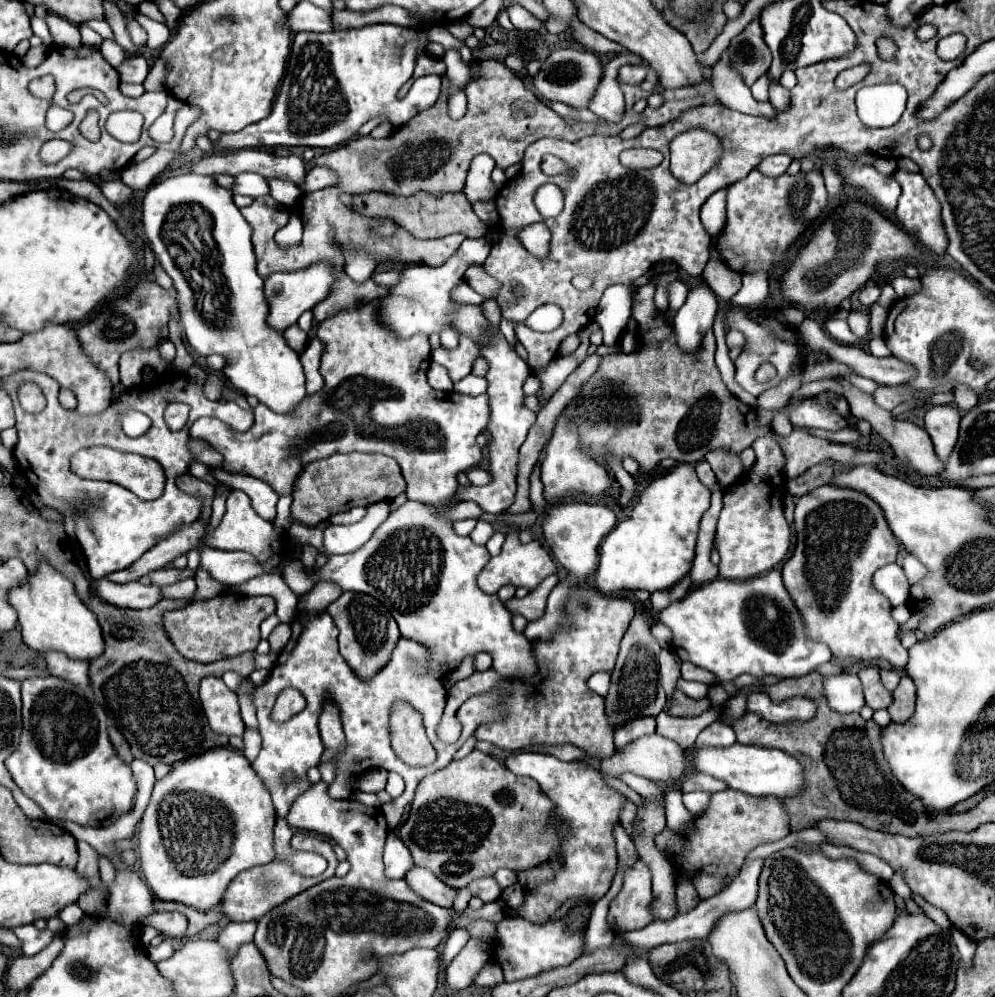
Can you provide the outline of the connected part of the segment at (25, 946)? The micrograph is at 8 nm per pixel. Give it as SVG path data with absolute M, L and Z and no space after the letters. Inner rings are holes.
M33 924L21 925L21 927L15 927L13 930L17 938L22 942L21 949L26 956L33 956L42 951L51 943L51 937L54 936L51 931L35 929ZM26 931L29 931L29 935L26 935Z

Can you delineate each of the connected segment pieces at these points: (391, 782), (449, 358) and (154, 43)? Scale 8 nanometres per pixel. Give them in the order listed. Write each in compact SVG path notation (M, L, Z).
M394 772L388 773L385 791L392 797L399 797L404 791L405 783L402 777Z
M461 337L459 339L459 347L457 349L433 349L431 351L431 359L439 365L443 365L449 371L449 377L453 381L461 381L465 375L471 373L471 365L475 361L475 357L479 357L479 347L469 339L469 337Z
M137 11L137 15L135 15L135 21L139 21L139 25L147 31L147 35L149 35L147 47L149 47L149 49L159 49L161 45L165 45L165 43L169 41L169 29L167 29L167 25L157 23L157 21L145 17L145 15L139 13L139 11Z

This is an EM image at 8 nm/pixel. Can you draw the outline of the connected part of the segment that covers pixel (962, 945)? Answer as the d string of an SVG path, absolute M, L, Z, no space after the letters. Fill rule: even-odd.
M955 927L951 928L951 935L952 935L953 942L955 943L958 951L960 952L962 963L966 967L971 967L972 960L973 960L972 958L975 954L974 950L976 950L975 942L972 942L971 939L969 939L969 937L961 933L961 931L959 931Z

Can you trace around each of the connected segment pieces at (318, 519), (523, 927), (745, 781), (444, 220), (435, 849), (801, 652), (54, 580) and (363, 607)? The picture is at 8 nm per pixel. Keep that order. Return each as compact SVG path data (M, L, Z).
M347 453L331 455L325 459L311 461L303 467L301 475L293 485L293 519L317 525L328 520L335 513L347 511L351 507L367 507L371 503L391 501L405 491L405 479L395 459L387 455L369 455L369 453Z
M507 915L503 921L497 923L497 945L493 949L503 973L505 981L517 981L519 977L535 977L537 973L569 965L583 953L583 935L567 935L565 933L565 923L555 921L555 923L545 923L537 925L521 917Z
M741 745L731 747L695 747L693 765L697 771L713 775L715 779L725 781L731 789L747 795L775 795L775 797L797 797L805 787L805 777L799 761L785 751L767 749L759 745Z
M463 191L447 193L441 197L433 197L429 193L417 193L413 197L397 197L391 193L361 193L353 195L351 211L363 217L393 217L393 221L397 221L403 229L419 239L441 239L453 233L463 233L469 239L479 239L487 233L487 225L473 213L473 207Z
M477 749L463 759L451 761L445 769L427 775L417 785L411 815L399 829L399 837L409 847L415 865L431 869L443 883L459 889L467 887L469 881L491 877L501 867L523 871L561 855L559 819L553 815L553 801L543 795L535 779L513 775L501 761Z
M771 569L765 575L747 579L747 581L727 581L727 579L715 579L711 583L693 587L685 599L671 603L667 609L663 609L657 617L659 623L667 625L673 633L671 647L681 657L681 661L689 661L693 665L699 665L707 671L711 671L729 691L729 683L743 673L751 673L755 677L775 675L775 677L805 677L811 671L815 671L819 665L831 661L831 651L827 645L819 641L811 641L805 635L803 619L791 601L787 589L781 581L781 571Z
M41 563L35 575L29 575L25 585L11 589L9 593L11 605L19 613L19 623L23 627L23 641L29 649L37 653L61 651L69 659L91 661L99 657L105 649L105 641L101 637L101 627L91 609L83 605L77 597L73 583L65 579L59 571L49 569L47 563Z
M345 591L337 601L329 603L327 611L339 629L339 651L345 657L345 661L363 679L375 675L389 661L389 653L401 637L391 613L375 597L353 591Z

